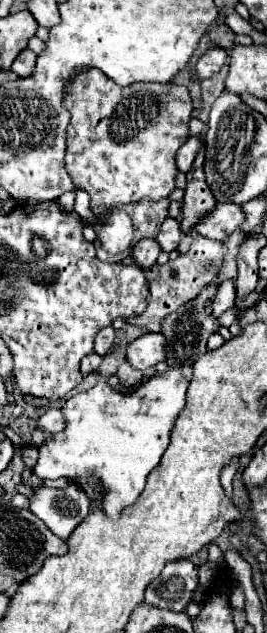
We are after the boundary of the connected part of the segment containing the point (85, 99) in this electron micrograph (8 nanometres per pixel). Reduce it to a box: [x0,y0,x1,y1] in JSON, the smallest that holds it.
[65,70,191,214]

